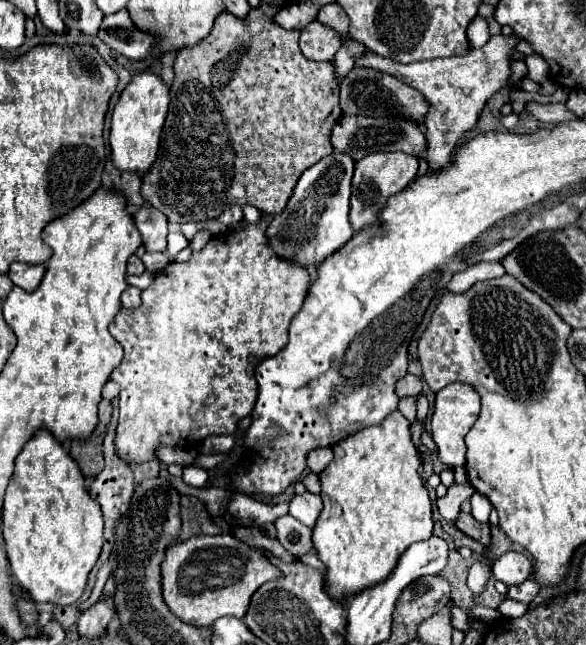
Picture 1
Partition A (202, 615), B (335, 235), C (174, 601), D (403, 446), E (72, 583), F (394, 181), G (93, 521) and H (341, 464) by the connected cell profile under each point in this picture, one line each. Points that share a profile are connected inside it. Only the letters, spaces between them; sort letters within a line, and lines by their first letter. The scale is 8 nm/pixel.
A C
B
D H
E G
F

